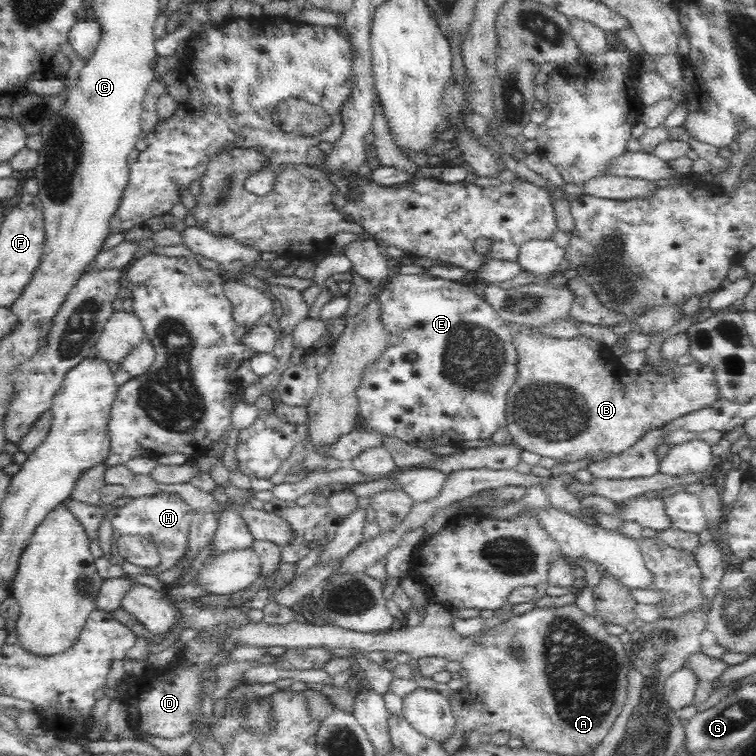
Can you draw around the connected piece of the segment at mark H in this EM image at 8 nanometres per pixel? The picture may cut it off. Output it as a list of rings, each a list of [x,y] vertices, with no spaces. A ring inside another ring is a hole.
[[[160,492],[152,496],[141,496],[126,504],[126,506],[108,510],[106,517],[110,520],[113,528],[110,556],[116,559],[118,566],[122,567],[124,573],[132,577],[135,574],[156,576],[163,571],[169,570],[169,568],[179,566],[180,558],[184,558],[184,550],[188,550],[187,536],[194,513],[195,510],[184,502],[178,494],[168,492]],[[126,534],[137,534],[153,542],[156,545],[158,555],[160,555],[160,564],[151,569],[135,566],[127,562],[118,551],[118,540],[120,540],[120,536],[126,536]]]

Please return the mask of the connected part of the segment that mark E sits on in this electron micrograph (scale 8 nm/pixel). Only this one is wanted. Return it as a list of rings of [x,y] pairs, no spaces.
[[[426,272],[423,274],[399,273],[389,278],[376,293],[380,297],[380,321],[384,323],[384,328],[388,329],[389,340],[384,355],[362,372],[360,388],[356,390],[356,397],[360,399],[359,414],[366,418],[368,428],[383,436],[397,438],[410,446],[424,449],[448,444],[453,446],[460,442],[468,442],[468,440],[492,438],[492,434],[506,425],[506,396],[508,396],[508,390],[516,382],[516,366],[519,362],[518,349],[516,349],[511,330],[507,327],[507,322],[492,305],[483,299],[480,292],[475,292],[471,287],[461,285],[456,281],[438,278]]]

